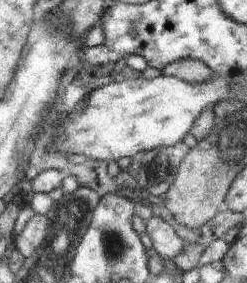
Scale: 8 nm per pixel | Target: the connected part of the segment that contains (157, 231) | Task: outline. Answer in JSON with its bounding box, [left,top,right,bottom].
[146,216,184,259]

